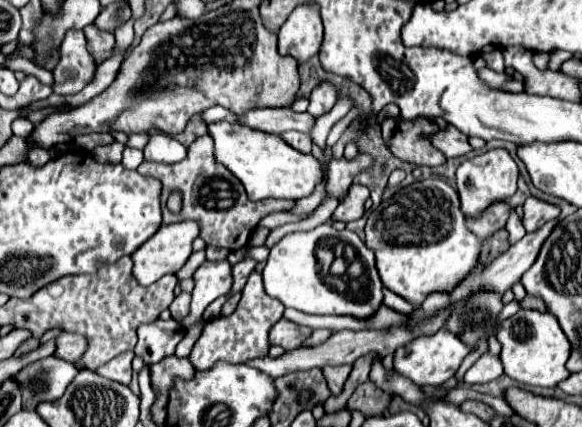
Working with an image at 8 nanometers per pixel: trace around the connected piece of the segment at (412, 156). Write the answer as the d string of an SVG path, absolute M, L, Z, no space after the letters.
M415 119L407 123L407 129L395 129L387 149L401 161L415 165L443 165L447 157L431 145L431 137L437 133L437 123L429 119Z

